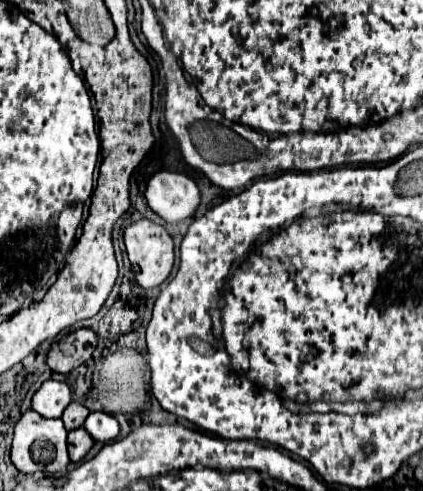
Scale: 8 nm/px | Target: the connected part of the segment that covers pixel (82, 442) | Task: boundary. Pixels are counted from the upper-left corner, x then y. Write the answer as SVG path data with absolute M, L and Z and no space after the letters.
M84 427L68 433L68 453L74 463L84 459L84 455L90 451L92 445L94 445L94 439L88 435L88 431Z

